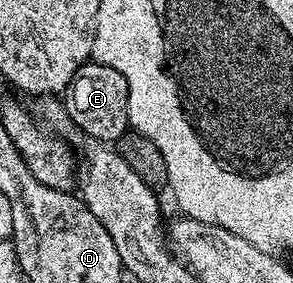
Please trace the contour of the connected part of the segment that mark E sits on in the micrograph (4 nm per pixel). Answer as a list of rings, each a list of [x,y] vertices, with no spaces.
[[[87,61],[78,68],[74,80],[68,86],[63,104],[73,127],[81,130],[81,135],[97,138],[100,142],[119,143],[123,134],[129,133],[128,125],[128,85],[126,76],[118,68],[106,68],[106,64]]]

